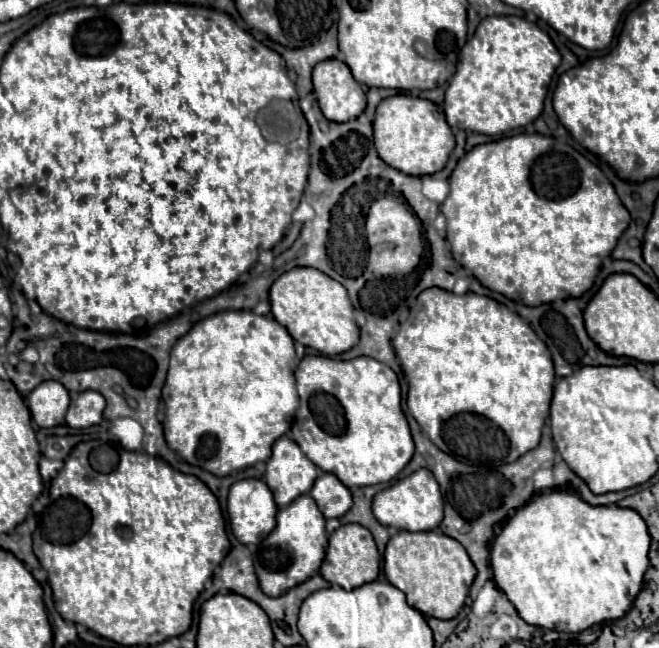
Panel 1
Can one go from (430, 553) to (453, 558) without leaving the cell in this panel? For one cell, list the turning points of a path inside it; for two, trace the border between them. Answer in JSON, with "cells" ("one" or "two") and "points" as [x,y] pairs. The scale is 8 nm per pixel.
{"cells":"one","points":[[436,562]]}

